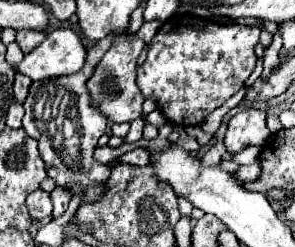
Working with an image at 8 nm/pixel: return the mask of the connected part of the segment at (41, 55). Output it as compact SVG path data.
M58 28L46 34L46 40L34 48L16 66L18 72L32 80L46 80L74 74L86 64L88 50L72 28Z

